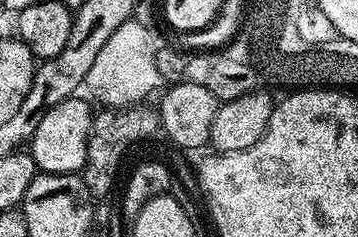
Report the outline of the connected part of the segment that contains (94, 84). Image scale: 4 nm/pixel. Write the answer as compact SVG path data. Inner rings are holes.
M136 17L128 19L122 25L118 25L114 33L110 33L94 65L90 65L90 73L86 73L84 78L84 87L89 91L87 94L105 108L115 109L139 104L156 86L161 86L162 80L156 60L157 44L152 44L151 33L139 23L138 19Z

